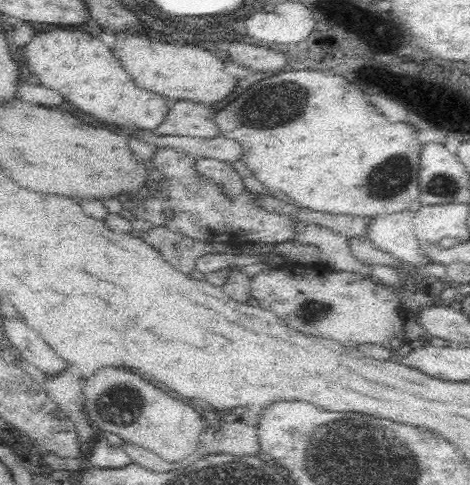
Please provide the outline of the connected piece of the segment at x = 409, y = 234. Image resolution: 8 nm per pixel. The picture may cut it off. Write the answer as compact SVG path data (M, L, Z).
M409 208L372 217L367 222L365 238L370 239L380 250L420 268L420 265L426 264L426 260L422 255L423 243L418 240L414 230L414 216L415 209Z

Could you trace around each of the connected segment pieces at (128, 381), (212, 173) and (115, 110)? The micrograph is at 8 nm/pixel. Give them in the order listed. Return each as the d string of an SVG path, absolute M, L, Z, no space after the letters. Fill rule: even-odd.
M106 367L94 372L82 383L85 393L84 413L99 434L117 434L123 441L150 450L169 463L195 452L198 436L206 428L204 417L190 406L170 398L158 388L146 384L140 376L126 370Z
M197 158L194 161L193 169L201 178L208 178L208 181L212 181L216 187L220 187L227 200L236 200L236 196L245 191L241 178L228 165L228 162L213 158Z
M46 26L45 31L38 31L26 44L26 66L42 86L60 92L78 110L112 124L153 131L166 116L164 98L136 88L108 48L96 38L78 30Z

